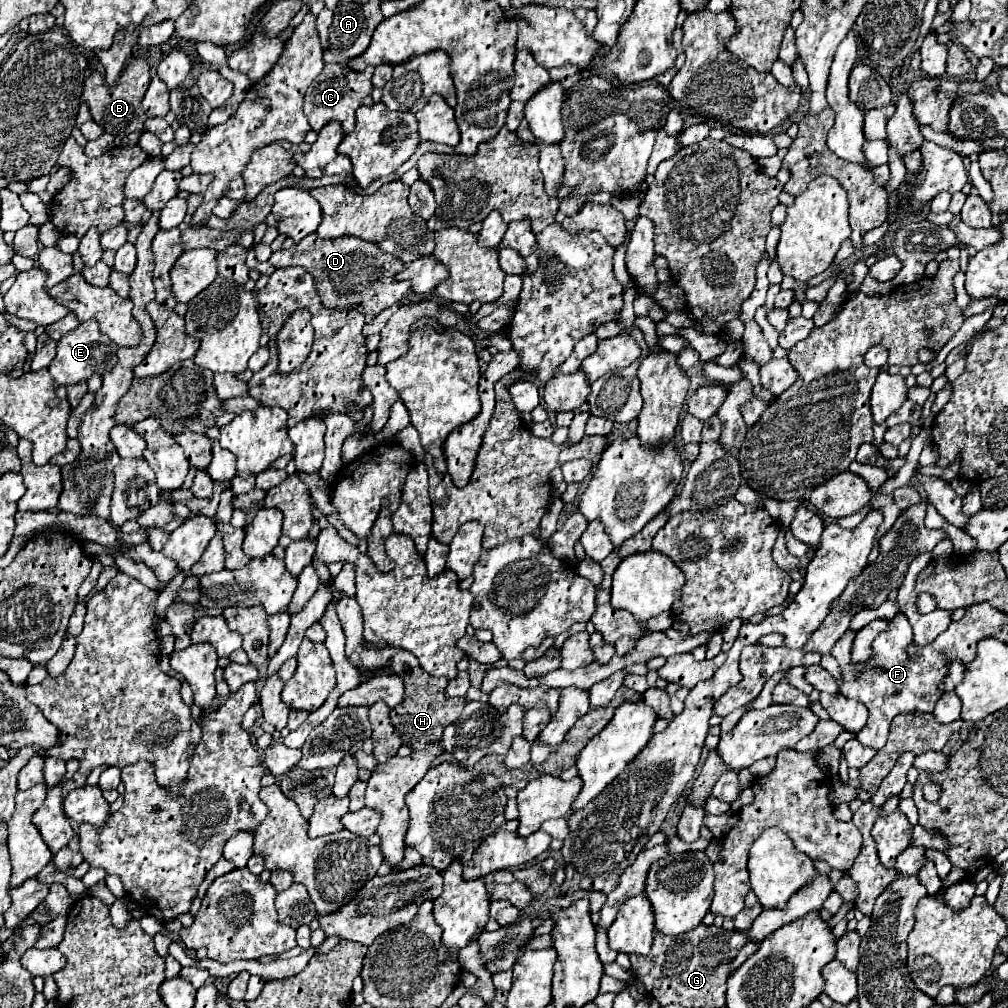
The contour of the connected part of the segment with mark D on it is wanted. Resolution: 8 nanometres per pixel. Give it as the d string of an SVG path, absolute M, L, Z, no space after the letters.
M309 234L299 244L287 238L281 250L273 252L269 262L275 268L287 268L295 264L303 266L315 278L315 288L325 308L331 308L331 310L355 308L361 314L365 314L367 322L371 322L385 308L391 308L393 304L401 302L405 292L409 290L409 284L395 280L395 276L405 268L401 260L397 260L387 252L381 252L377 244L369 244L353 236L323 240L317 234Z

